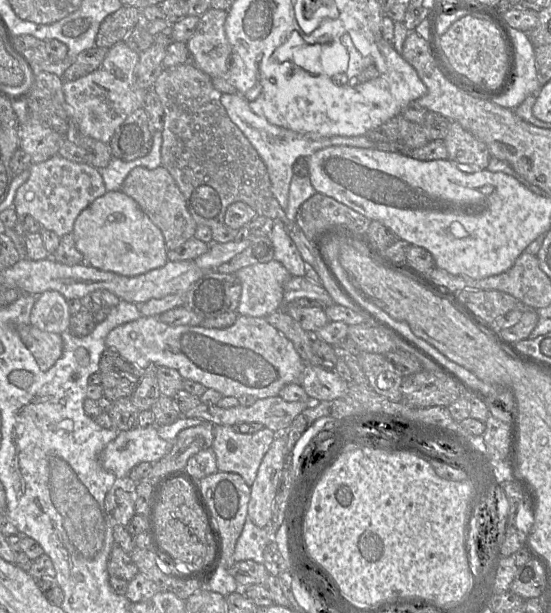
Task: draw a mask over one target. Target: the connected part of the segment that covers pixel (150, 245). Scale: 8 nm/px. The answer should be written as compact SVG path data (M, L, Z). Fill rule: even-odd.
M120 190L107 191L85 208L75 220L73 236L83 263L102 271L133 277L167 262L167 249L160 229Z

